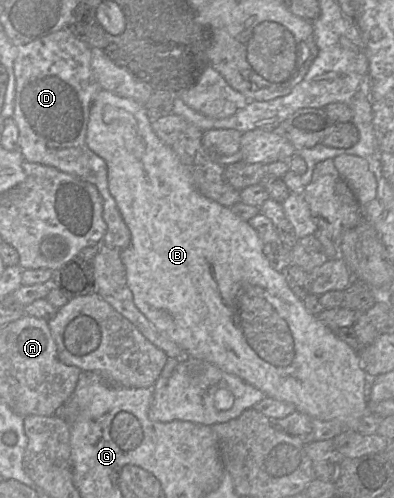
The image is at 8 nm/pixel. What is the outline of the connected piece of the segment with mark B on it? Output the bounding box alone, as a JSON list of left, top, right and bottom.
[86,89,370,430]

